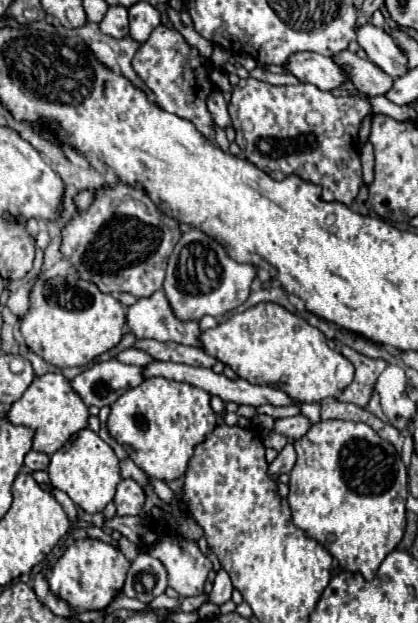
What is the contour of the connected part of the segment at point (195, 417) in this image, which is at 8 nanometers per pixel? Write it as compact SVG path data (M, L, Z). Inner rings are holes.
M164 377L144 379L136 389L126 391L110 409L108 431L132 457L132 461L152 479L172 481L184 475L194 453L194 445L216 427L216 413L210 407L210 395L188 383L168 381Z

